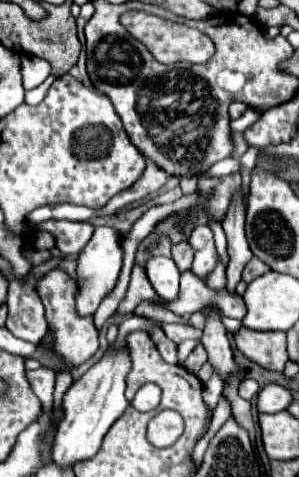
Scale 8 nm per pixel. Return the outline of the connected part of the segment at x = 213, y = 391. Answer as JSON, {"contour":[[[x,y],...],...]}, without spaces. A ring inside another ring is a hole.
{"contour":[[[214,371],[211,378],[205,383],[203,388],[203,400],[208,406],[210,411],[210,420],[213,415],[213,410],[216,408],[216,405],[219,399],[222,396],[223,391],[223,381],[221,377]]]}

